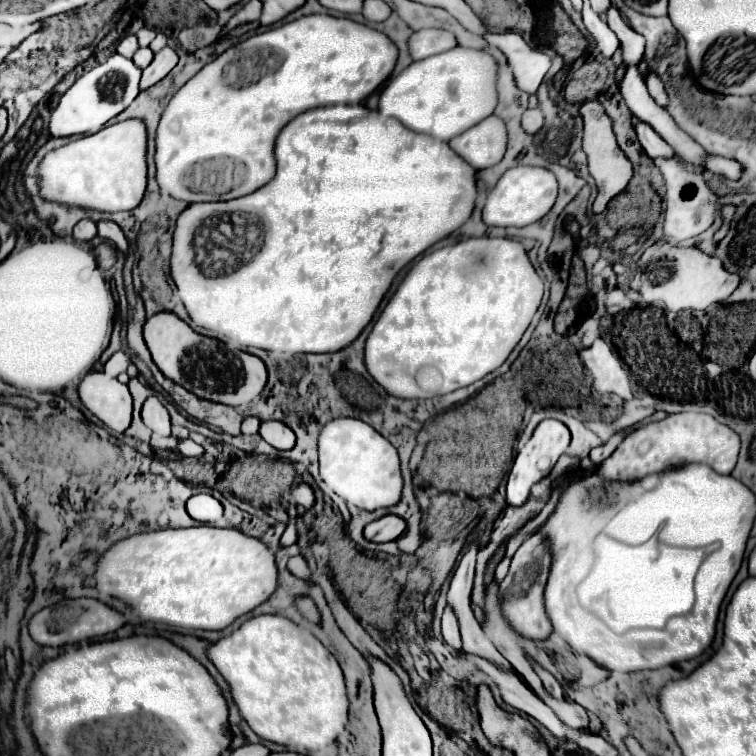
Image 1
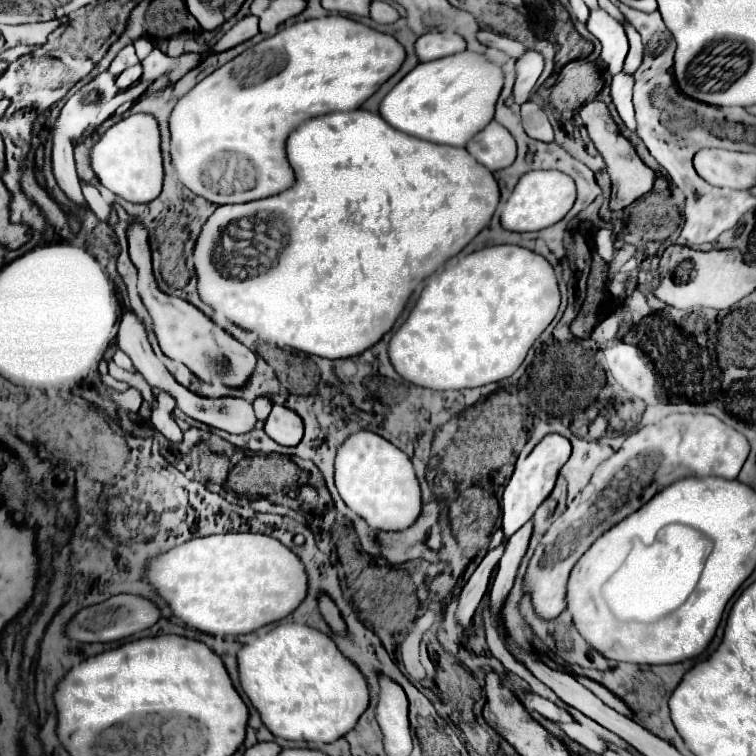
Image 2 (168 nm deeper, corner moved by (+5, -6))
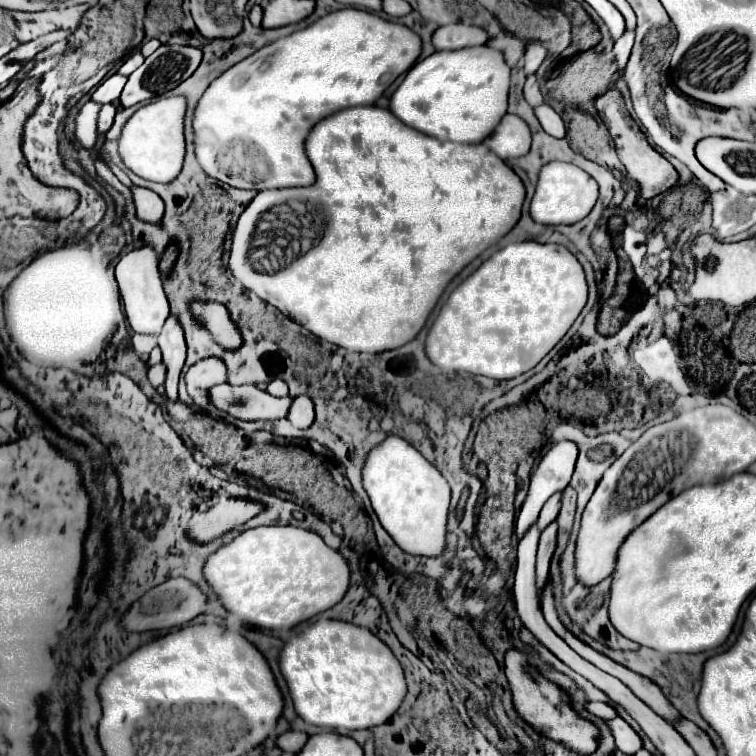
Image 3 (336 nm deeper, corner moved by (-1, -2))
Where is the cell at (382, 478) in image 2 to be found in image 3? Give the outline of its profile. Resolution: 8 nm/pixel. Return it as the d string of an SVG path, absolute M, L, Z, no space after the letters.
M387 437L381 445L377 445L363 467L363 487L369 493L371 505L383 525L383 529L393 537L393 541L409 555L419 557L439 557L447 545L447 517L449 517L449 501L451 487L443 475L439 475L437 467L431 465L411 443L401 437Z

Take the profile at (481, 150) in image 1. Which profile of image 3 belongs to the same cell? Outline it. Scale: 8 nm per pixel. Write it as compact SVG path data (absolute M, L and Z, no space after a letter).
M507 113L501 119L501 123L495 127L495 131L483 143L501 159L521 157L529 153L531 131L529 131L529 125L521 117Z

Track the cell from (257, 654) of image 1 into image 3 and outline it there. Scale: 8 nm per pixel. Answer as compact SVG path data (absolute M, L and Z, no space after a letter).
M317 619L313 625L301 625L299 633L285 641L285 647L281 649L281 671L289 683L289 691L299 717L329 731L353 731L383 725L393 717L407 695L405 669L401 667L391 647L369 629L347 621Z

